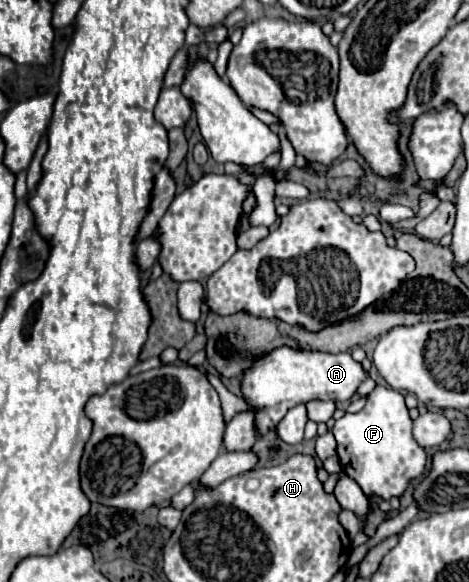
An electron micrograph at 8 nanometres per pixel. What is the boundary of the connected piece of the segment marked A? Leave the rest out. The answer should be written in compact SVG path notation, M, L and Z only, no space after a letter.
M279 348L271 354L259 358L253 368L243 374L243 394L245 398L259 408L255 412L255 426L259 434L265 434L285 416L285 412L297 404L305 404L315 398L333 400L333 402L349 402L361 382L369 374L363 370L359 362L351 358L349 352L341 354L325 354L325 352L305 352L293 348Z

